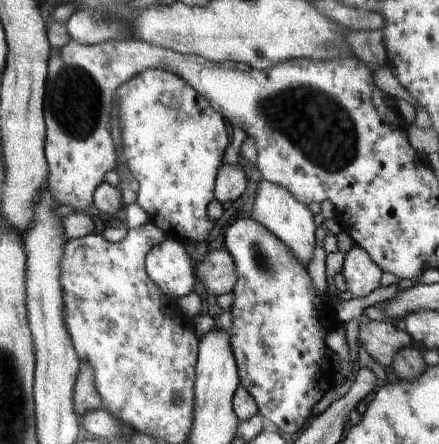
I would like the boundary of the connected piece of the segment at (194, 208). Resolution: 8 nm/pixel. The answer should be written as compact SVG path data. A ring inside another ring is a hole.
M147 69L137 73L126 81L114 96L119 107L122 157L134 180L136 202L150 214L150 221L159 226L167 238L187 239L193 243L205 244L213 229L213 221L207 213L207 207L215 199L215 177L223 163L225 149L229 147L229 133L223 114L219 113L190 82L163 69Z

